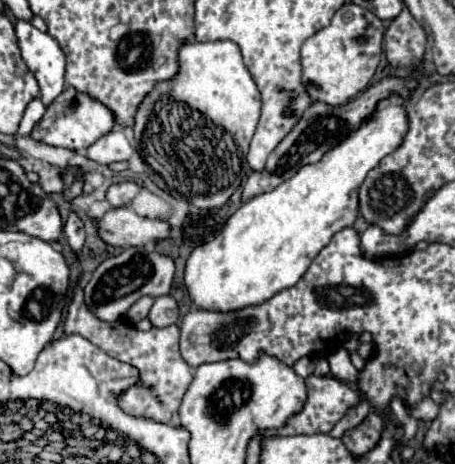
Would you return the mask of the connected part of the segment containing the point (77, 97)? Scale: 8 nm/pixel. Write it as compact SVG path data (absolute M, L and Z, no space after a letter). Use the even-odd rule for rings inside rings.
M66 88L48 108L44 118L36 124L32 138L50 146L70 148L70 150L86 150L98 138L106 136L116 126L114 112L98 102L96 98L88 96L86 92L78 92L76 88Z

